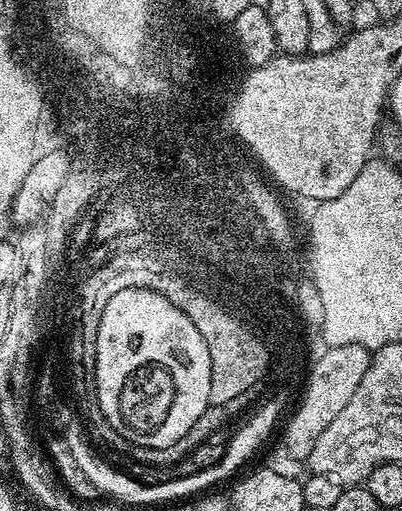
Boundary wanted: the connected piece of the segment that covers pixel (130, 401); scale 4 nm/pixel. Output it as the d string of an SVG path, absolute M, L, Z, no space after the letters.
M125 287L120 289L120 293L116 293L116 297L112 297L108 301L108 305L104 305L104 313L96 321L96 330L93 334L96 337L93 386L96 390L98 389L96 400L107 419L108 425L112 425L112 429L118 430L124 438L136 446L164 449L165 446L175 444L176 441L179 441L185 434L203 422L202 414L205 413L206 407L211 406L210 378L212 377L212 361L208 357L208 345L204 345L204 337L200 337L200 329L196 329L196 325L192 325L192 321L188 321L185 313L172 301L168 301L166 296L161 295L159 291L151 291L148 287Z

